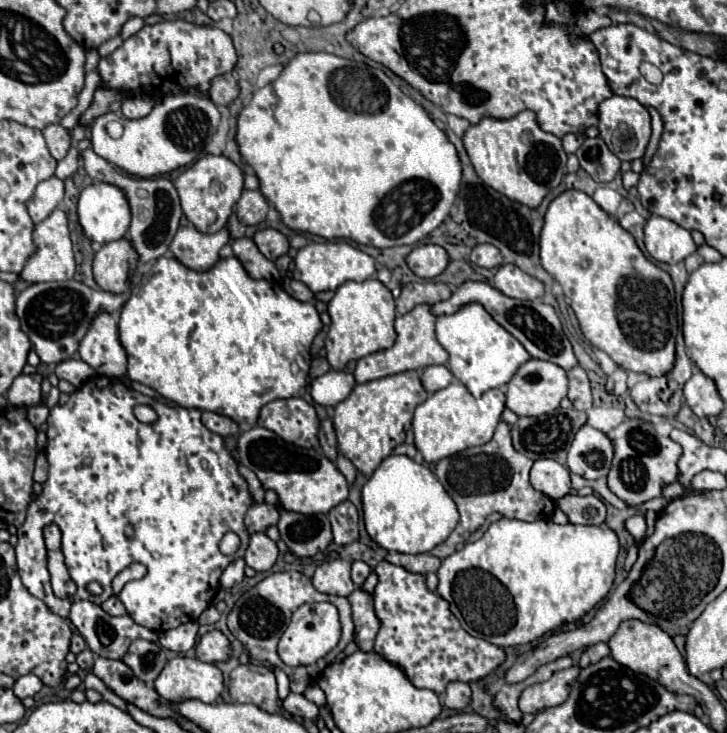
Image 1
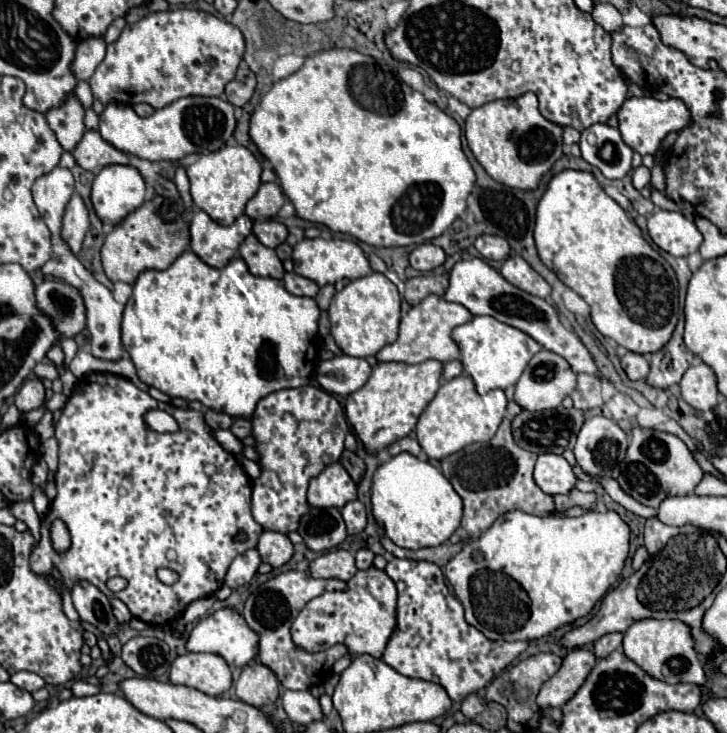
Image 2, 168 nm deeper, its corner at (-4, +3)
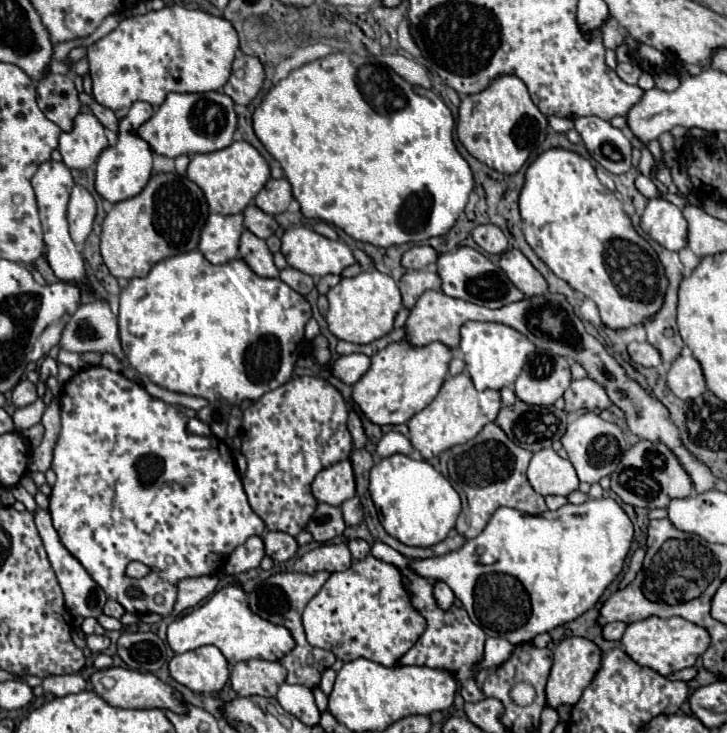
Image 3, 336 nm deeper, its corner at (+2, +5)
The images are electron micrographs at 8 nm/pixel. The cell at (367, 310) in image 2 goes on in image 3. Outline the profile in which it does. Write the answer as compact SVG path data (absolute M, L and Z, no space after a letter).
M362 271L352 279L340 279L336 287L332 287L328 293L328 313L326 323L334 337L356 343L356 345L368 345L386 333L392 331L396 313L402 307L400 291L390 275L384 275L380 271Z

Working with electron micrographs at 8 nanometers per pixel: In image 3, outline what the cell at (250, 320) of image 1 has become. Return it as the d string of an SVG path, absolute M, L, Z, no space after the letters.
M188 251L156 263L146 277L130 279L120 295L118 325L121 347L140 375L174 393L238 407L244 399L254 401L292 379L298 343L310 317L312 307L306 297L280 279L258 277L242 259L212 265L200 251Z

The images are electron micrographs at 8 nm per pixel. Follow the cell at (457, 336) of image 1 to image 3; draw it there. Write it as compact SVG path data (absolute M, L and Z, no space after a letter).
M466 321L460 329L460 335L462 335L460 351L464 355L466 371L470 373L474 387L478 391L502 389L502 387L512 385L524 367L526 357L534 351L534 343L528 341L526 335L522 335L516 329L502 325L502 323Z

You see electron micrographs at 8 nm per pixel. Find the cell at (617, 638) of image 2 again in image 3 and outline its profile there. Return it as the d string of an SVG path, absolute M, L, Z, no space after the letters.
M620 621L608 623L608 625L604 625L604 629L602 629L602 637L604 637L606 641L620 641L624 629L626 629L626 623L620 623Z

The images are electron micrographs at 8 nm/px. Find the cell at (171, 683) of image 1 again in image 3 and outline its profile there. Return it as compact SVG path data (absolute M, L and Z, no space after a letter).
M204 645L182 655L174 655L168 669L176 683L194 693L216 693L230 677L228 663L214 645Z

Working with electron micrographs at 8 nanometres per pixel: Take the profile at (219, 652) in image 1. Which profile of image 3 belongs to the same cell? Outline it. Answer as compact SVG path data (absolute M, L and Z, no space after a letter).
M238 583L216 591L204 605L192 609L188 615L174 619L168 625L168 645L174 653L186 653L202 645L216 645L230 665L248 659L266 659L278 661L284 653L294 647L294 639L288 629L260 619L248 607L246 593Z

